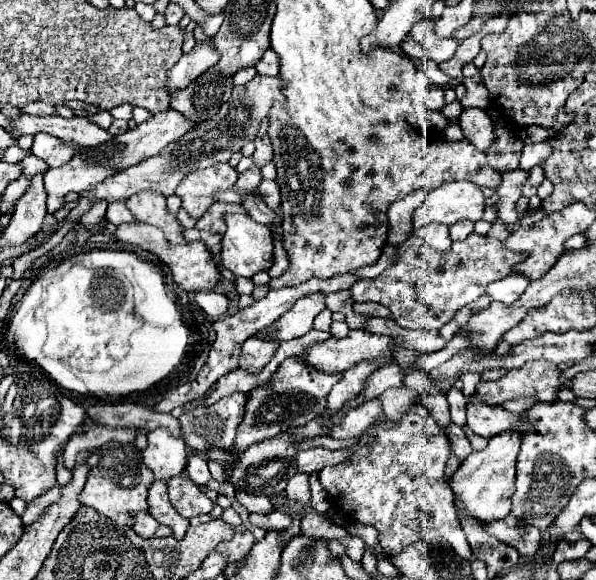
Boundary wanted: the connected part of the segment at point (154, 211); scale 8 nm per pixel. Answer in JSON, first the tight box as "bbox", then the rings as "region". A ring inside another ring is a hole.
{"bbox":[127,191,187,245],"region":[[[145,191],[145,193],[131,197],[127,201],[127,207],[137,221],[159,227],[165,233],[169,243],[173,243],[173,245],[185,245],[187,243],[183,237],[183,227],[179,225],[177,217],[173,213],[169,213],[163,195]]]}

